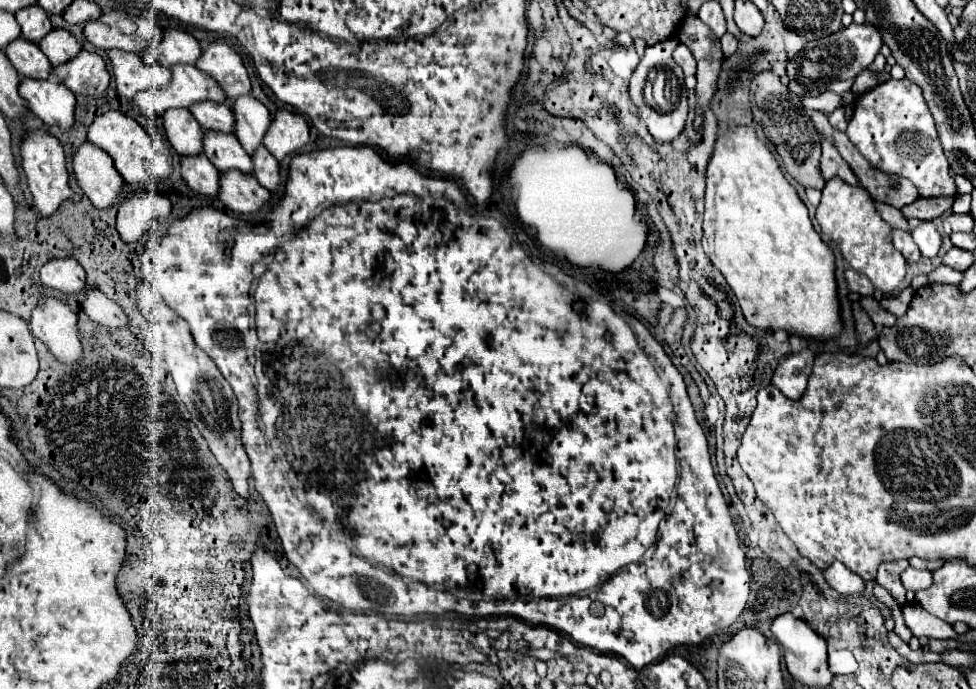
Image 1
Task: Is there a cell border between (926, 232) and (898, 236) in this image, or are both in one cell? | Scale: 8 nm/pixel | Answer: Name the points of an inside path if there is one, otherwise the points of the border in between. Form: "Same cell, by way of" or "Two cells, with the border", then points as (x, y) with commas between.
Two cells, with the border (911, 234), (913, 241), (917, 244), (917, 247), (921, 252), (922, 258)

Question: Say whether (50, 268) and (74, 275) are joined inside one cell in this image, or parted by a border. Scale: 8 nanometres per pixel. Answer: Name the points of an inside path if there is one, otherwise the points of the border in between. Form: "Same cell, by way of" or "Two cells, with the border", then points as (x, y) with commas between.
Same cell, by way of (62, 278)

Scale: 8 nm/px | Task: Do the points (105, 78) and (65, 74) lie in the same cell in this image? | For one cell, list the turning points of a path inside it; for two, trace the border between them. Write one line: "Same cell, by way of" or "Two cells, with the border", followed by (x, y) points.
Same cell, by way of (100, 74), (97, 61), (67, 66)

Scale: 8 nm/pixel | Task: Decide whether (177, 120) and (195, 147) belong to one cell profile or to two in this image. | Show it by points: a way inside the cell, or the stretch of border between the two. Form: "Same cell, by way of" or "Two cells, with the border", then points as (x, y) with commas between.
Same cell, by way of (182, 136)

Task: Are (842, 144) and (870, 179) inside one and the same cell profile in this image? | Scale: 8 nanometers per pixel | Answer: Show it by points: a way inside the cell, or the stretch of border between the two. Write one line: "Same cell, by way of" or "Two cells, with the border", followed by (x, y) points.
Same cell, by way of (855, 164)

